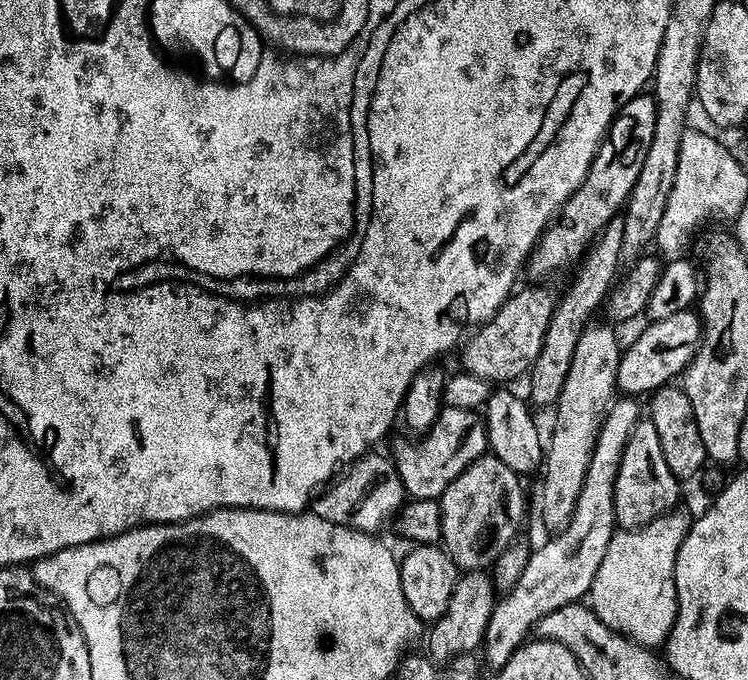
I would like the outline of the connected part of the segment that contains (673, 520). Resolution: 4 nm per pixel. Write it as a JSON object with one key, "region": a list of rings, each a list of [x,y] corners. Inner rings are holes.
{"region":[[[680,511],[666,512],[641,528],[613,532],[610,546],[606,546],[606,554],[602,558],[602,566],[598,566],[598,574],[594,574],[590,607],[596,613],[596,617],[613,632],[619,632],[635,644],[643,644],[649,650],[657,647],[656,636],[665,635],[664,608],[672,610],[676,606],[676,555],[686,538],[690,523],[690,516]]]}

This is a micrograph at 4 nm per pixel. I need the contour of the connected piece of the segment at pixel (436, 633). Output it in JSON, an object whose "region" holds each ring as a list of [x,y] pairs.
{"region":[[[465,571],[456,581],[456,589],[450,598],[450,606],[446,606],[446,614],[442,614],[442,618],[434,621],[429,627],[432,628],[429,632],[427,629],[427,655],[437,662],[451,662],[457,656],[475,653],[483,645],[484,631],[490,622],[490,614],[497,599],[497,593],[493,589],[493,577],[487,571]]]}

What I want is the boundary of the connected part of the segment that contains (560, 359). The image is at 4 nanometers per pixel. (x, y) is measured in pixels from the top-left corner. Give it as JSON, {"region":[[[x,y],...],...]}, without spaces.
{"region":[[[617,218],[604,225],[604,229],[597,235],[596,239],[588,245],[582,259],[575,265],[576,273],[572,276],[572,281],[568,284],[568,289],[557,299],[556,308],[552,312],[550,326],[546,328],[546,338],[542,338],[542,350],[538,350],[538,358],[531,366],[530,375],[527,377],[529,382],[529,392],[527,399],[531,401],[537,409],[551,409],[556,404],[562,394],[563,383],[566,382],[567,371],[570,370],[571,358],[574,357],[574,348],[578,343],[578,338],[597,314],[598,309],[603,305],[608,297],[608,293],[618,280],[620,266],[622,266],[622,238],[624,237],[624,221]]]}

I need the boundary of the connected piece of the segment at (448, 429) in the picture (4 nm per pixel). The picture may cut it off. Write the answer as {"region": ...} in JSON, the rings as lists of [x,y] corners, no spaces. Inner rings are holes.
{"region":[[[441,407],[434,426],[417,440],[420,440],[417,444],[412,440],[396,440],[390,451],[404,491],[414,500],[439,500],[446,486],[450,486],[470,462],[488,452],[488,432],[479,411]]]}

